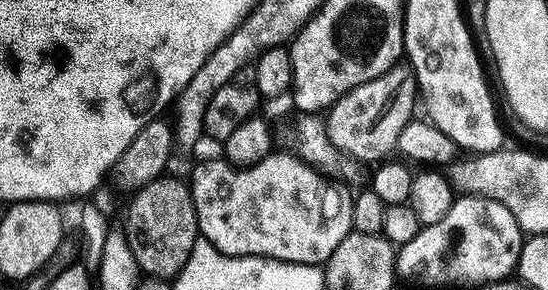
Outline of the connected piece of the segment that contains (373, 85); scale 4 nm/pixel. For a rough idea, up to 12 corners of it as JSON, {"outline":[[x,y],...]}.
{"outline":[[392,68],[324,117],[339,154],[381,162],[415,116],[413,72]]}

